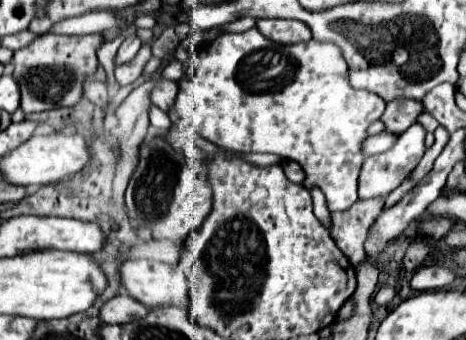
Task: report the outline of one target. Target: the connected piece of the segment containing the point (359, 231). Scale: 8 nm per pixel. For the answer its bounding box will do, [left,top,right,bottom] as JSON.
[331,198,385,264]

